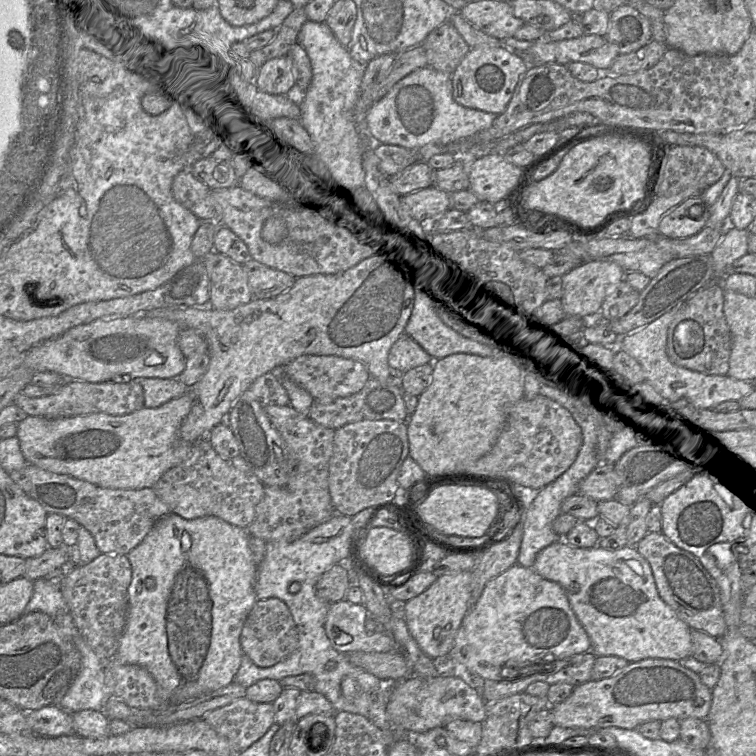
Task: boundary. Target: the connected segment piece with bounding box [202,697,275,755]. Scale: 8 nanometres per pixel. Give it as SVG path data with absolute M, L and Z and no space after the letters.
M245 697L206 713L202 719L227 740L234 755L259 740L275 722L273 703L253 702Z

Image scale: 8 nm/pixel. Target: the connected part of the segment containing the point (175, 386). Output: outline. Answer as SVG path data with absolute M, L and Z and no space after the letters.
M137 378L143 388L144 407L156 408L182 396L189 388L178 378Z

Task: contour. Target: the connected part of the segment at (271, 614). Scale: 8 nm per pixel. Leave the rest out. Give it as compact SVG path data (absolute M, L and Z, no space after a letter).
M278 598L258 599L241 630L240 645L259 667L271 667L287 658L298 645L298 629L288 606Z

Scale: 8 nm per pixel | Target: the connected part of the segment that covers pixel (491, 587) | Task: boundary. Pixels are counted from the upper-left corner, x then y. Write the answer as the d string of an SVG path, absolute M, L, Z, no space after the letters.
M516 563L486 583L475 606L463 618L450 655L459 668L471 677L506 681L546 669L538 666L561 665L590 650L590 639L572 611L564 589L540 576L533 568Z

